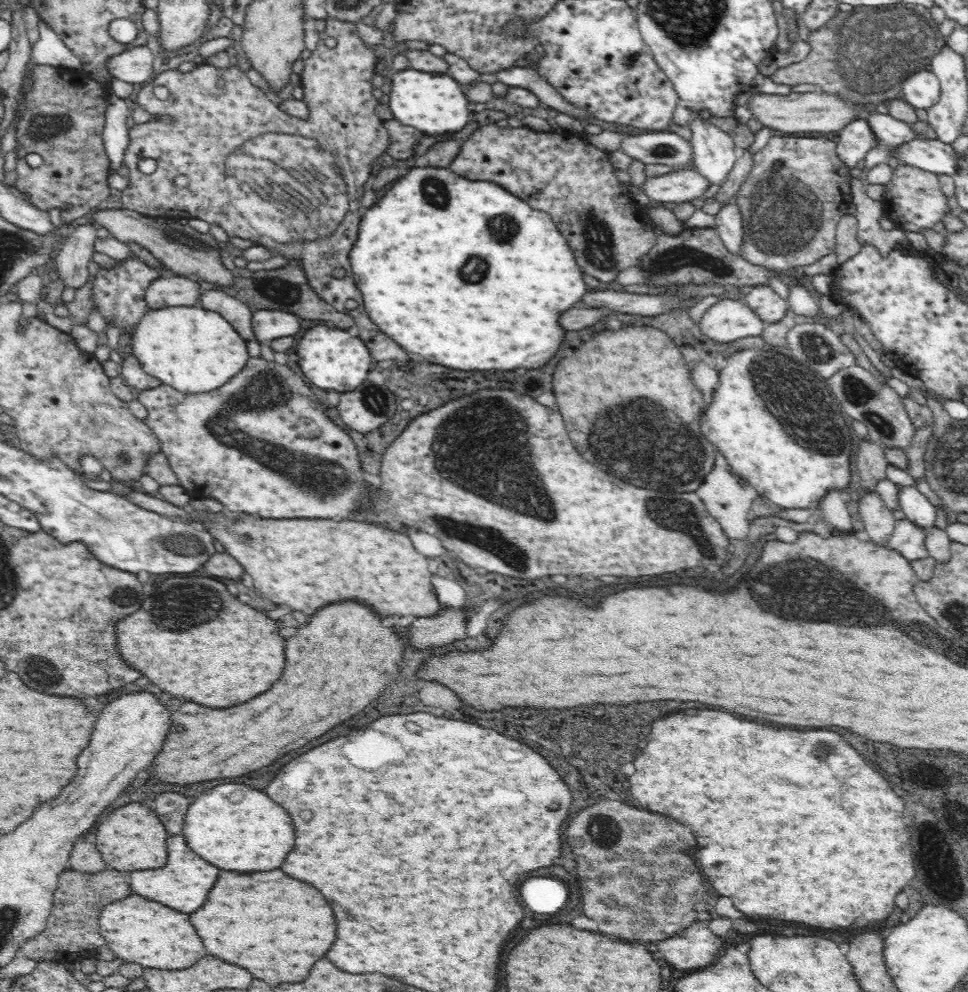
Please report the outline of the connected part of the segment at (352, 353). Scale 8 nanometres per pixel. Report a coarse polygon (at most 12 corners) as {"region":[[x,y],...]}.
{"region":[[310,328],[296,354],[322,390],[356,390],[372,356],[344,329]]}

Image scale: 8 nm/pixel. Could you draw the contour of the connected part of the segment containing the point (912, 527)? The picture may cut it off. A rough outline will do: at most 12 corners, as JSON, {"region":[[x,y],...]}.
{"region":[[905,517],[885,545],[909,561],[930,557],[926,529]]}

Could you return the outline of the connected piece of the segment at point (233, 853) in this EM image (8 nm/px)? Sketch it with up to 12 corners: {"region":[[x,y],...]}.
{"region":[[220,784],[186,814],[188,846],[222,870],[274,870],[288,814]]}

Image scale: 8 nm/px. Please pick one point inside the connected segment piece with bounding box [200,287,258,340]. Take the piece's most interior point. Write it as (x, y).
(237, 312)

